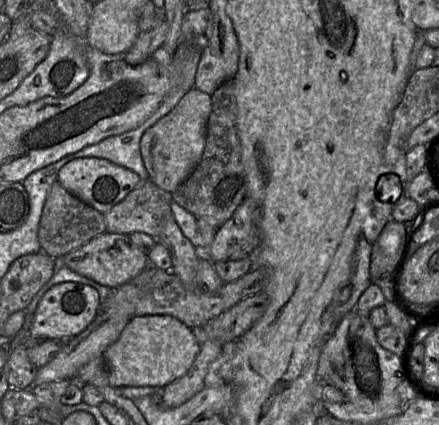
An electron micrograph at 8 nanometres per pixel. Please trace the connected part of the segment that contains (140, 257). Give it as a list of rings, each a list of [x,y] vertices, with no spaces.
[[[104,232],[72,250],[61,259],[60,263],[109,289],[129,282],[149,264],[147,255],[132,243],[129,235],[109,232]]]

